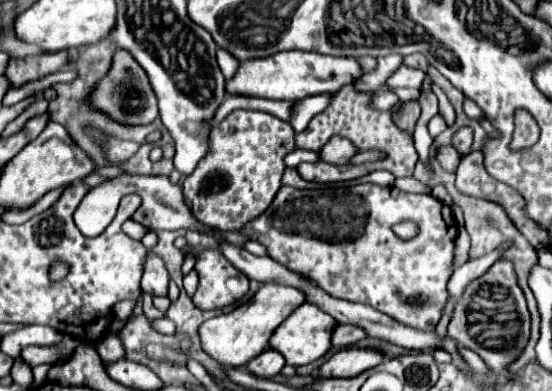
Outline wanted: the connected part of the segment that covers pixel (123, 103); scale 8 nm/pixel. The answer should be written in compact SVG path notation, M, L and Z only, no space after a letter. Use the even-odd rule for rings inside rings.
M118 49L114 55L114 65L110 69L110 73L106 75L104 81L98 81L94 93L92 93L92 103L106 111L110 117L122 121L122 123L132 123L132 125L146 125L150 121L154 121L158 117L158 105L156 105L156 97L154 91L146 79L146 73L142 71L142 67L138 67L138 63L134 63L134 59L130 57L130 53Z

